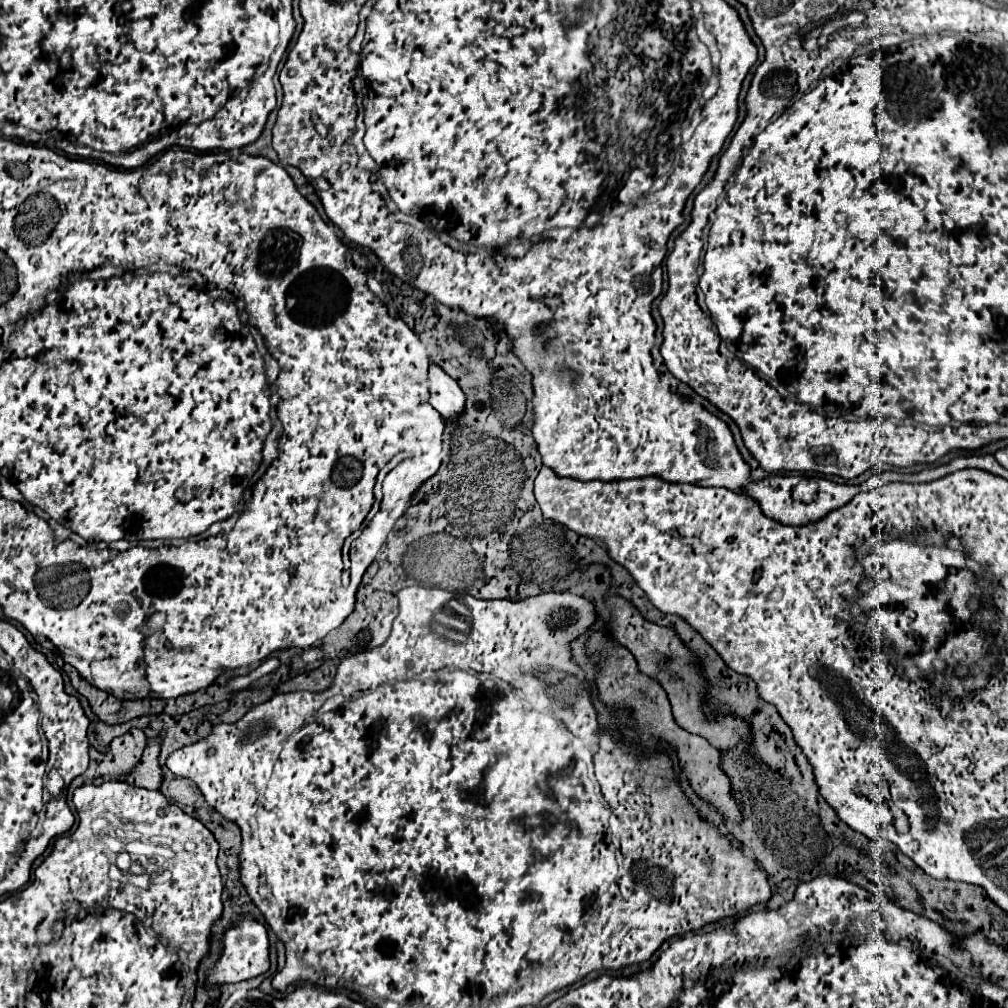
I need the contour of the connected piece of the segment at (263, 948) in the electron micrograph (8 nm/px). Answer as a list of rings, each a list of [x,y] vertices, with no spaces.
[[[243,917],[233,923],[225,933],[225,953],[219,963],[207,973],[207,983],[237,983],[243,979],[257,977],[269,969],[269,939],[267,929],[251,917]]]

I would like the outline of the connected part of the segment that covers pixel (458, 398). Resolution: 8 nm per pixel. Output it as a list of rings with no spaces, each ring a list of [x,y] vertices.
[[[429,365],[429,403],[441,413],[443,419],[455,419],[465,407],[465,393],[461,387],[437,365]]]

